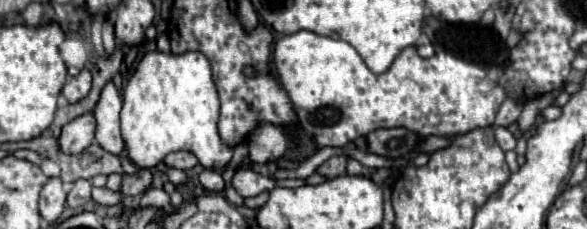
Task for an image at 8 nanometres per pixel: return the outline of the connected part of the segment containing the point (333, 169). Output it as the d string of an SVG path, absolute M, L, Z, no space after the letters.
M346 155L330 157L328 161L324 161L324 163L318 167L318 173L326 175L328 179L338 177L338 175L344 175L344 173L346 173L346 163L348 163L348 159L350 159L350 157L346 157Z

